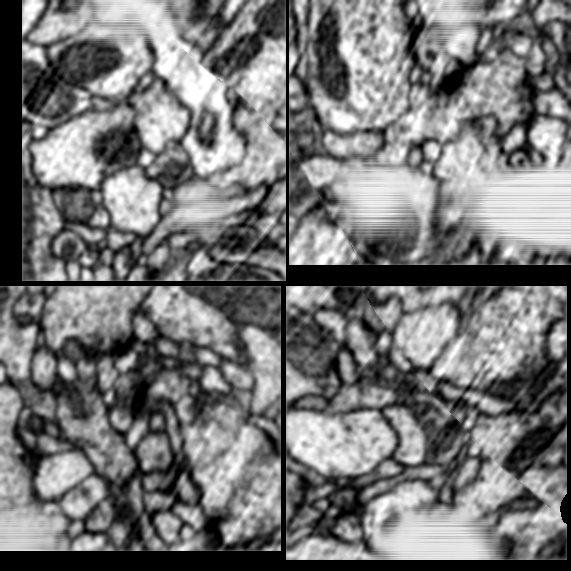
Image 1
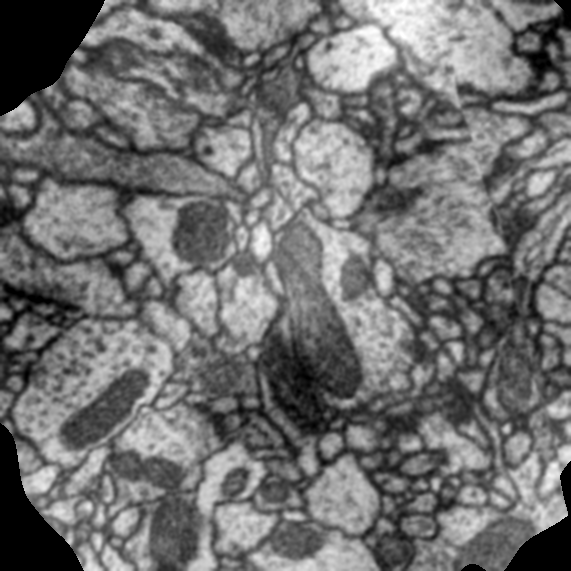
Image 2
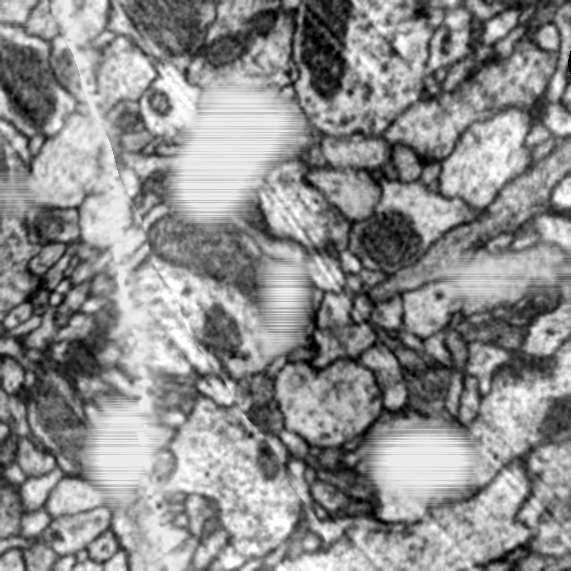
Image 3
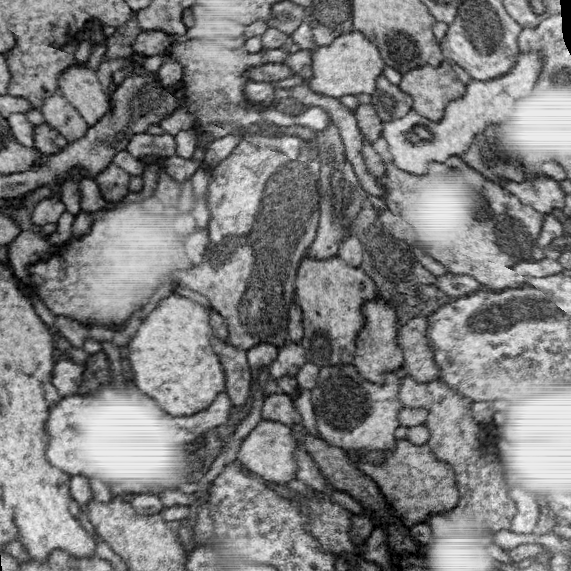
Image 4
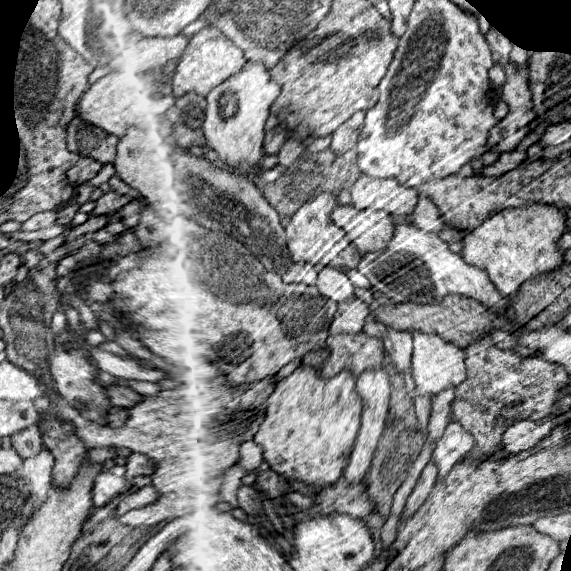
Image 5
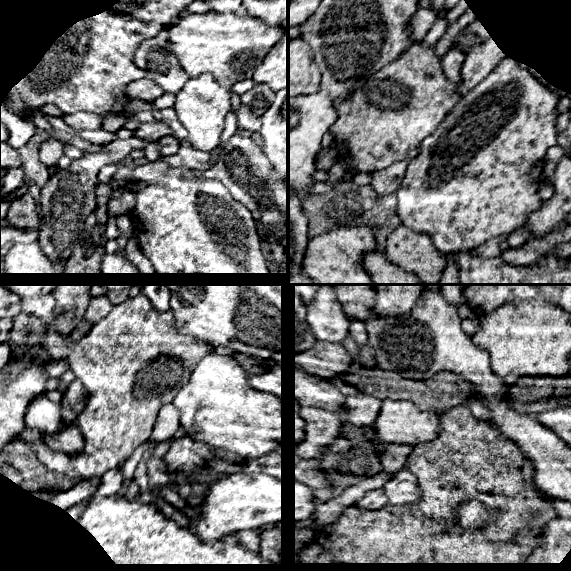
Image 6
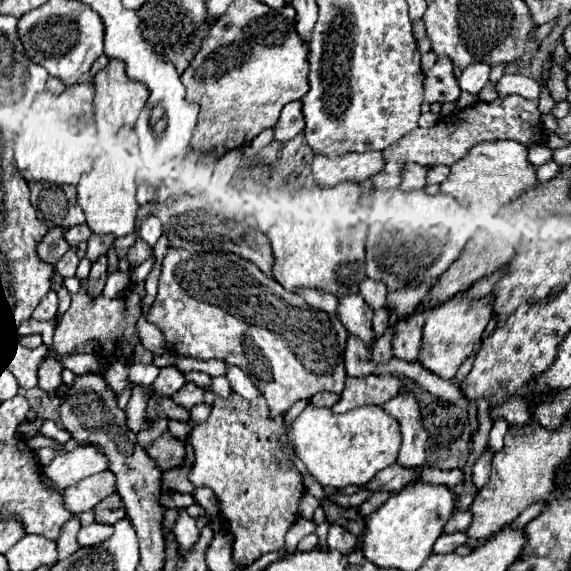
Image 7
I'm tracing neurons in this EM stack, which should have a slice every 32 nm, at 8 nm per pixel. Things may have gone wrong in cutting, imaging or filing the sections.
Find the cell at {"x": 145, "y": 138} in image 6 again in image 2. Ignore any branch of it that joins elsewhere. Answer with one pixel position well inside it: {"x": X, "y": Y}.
{"x": 393, "y": 481}

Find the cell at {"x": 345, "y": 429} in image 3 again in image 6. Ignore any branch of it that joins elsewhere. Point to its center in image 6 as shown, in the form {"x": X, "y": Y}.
{"x": 220, "y": 408}

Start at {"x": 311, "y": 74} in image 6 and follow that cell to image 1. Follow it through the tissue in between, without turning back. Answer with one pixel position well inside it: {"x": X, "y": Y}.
{"x": 159, "y": 118}

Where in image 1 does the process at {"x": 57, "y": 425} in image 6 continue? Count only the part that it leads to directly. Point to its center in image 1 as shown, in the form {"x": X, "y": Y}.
{"x": 168, "y": 526}

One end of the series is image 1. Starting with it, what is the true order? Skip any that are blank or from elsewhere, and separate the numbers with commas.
1, 4, 7, 2, 3, 5, 6

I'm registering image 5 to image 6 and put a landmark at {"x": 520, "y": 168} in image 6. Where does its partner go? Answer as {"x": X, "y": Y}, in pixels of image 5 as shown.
{"x": 472, "y": 94}

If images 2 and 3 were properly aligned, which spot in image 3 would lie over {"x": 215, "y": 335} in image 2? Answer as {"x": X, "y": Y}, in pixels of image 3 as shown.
{"x": 304, "y": 172}

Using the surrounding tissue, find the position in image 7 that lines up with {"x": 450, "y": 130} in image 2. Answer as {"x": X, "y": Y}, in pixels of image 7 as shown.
{"x": 298, "y": 537}

